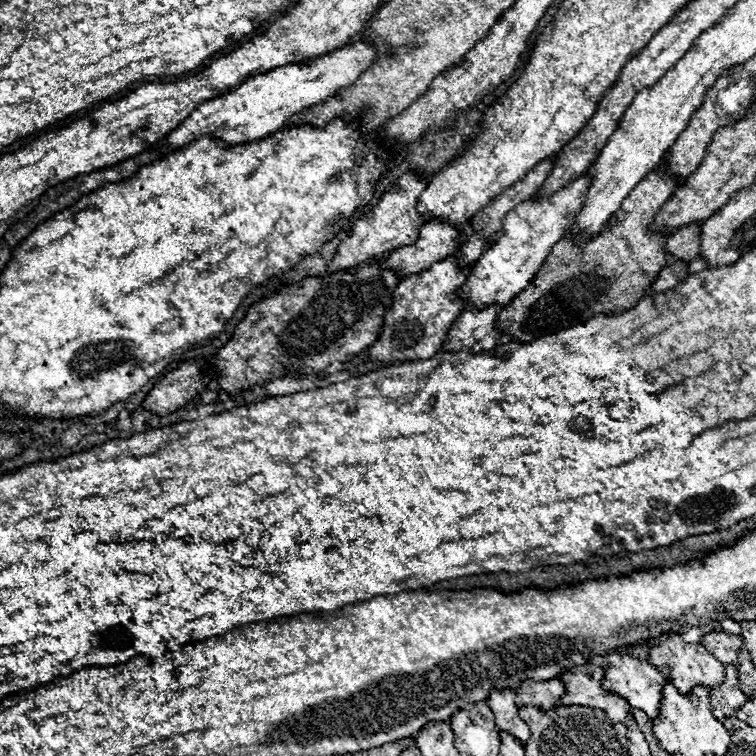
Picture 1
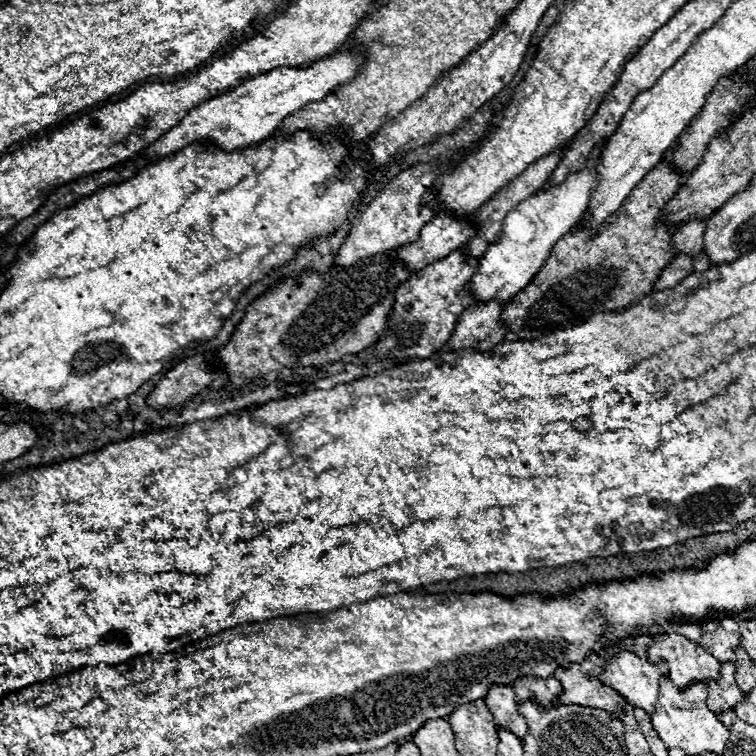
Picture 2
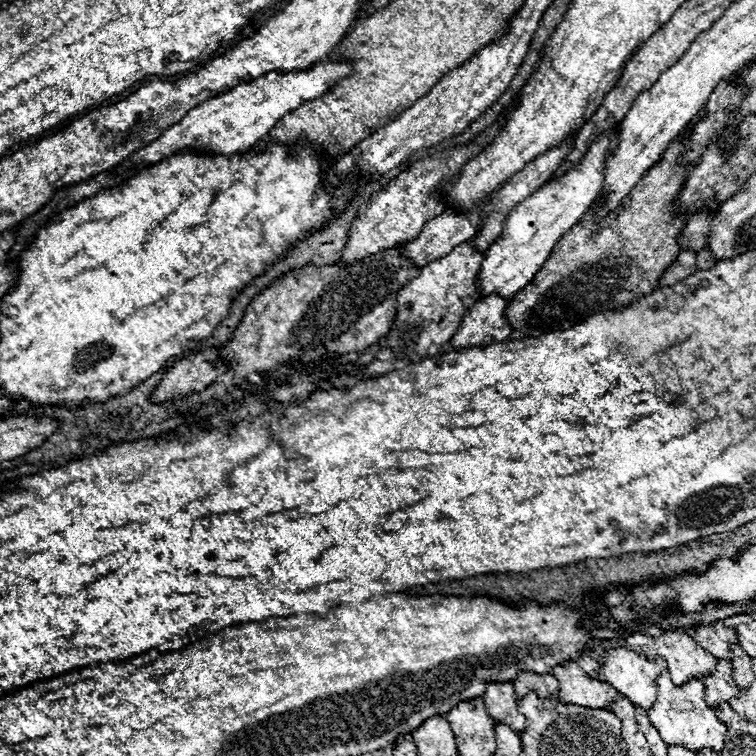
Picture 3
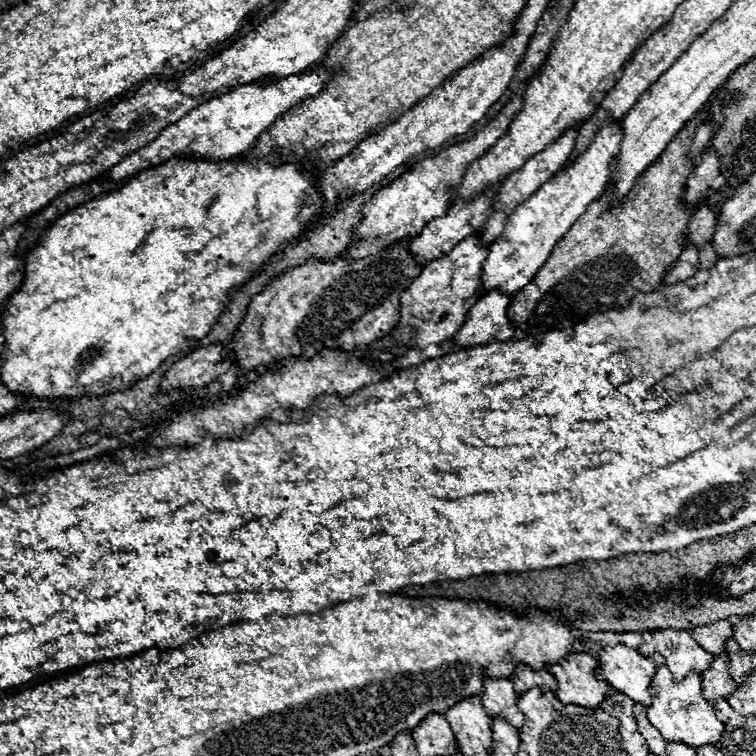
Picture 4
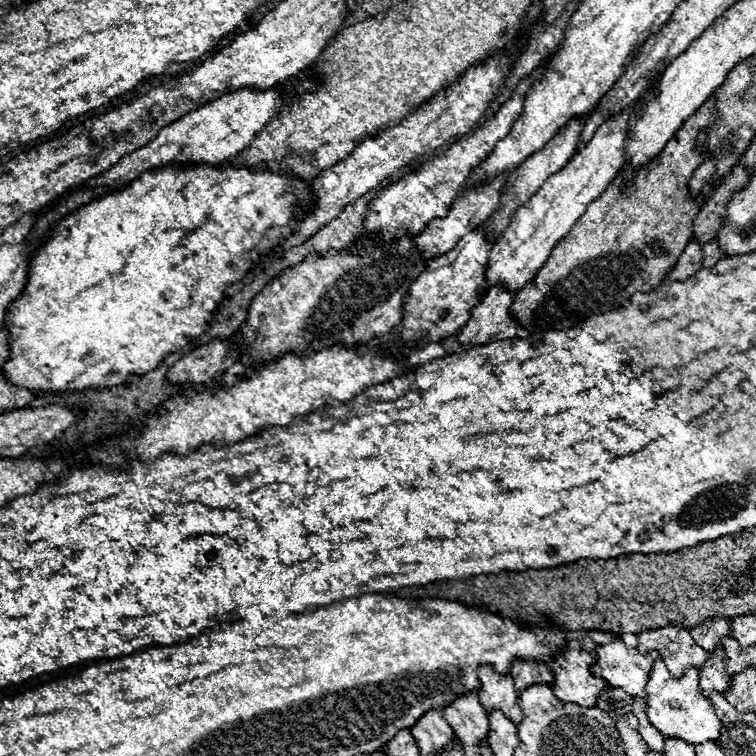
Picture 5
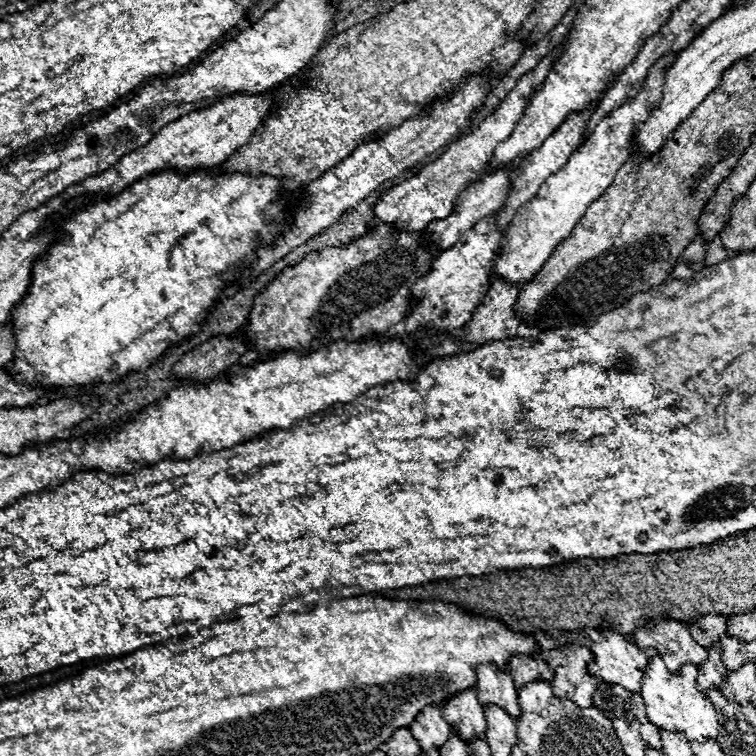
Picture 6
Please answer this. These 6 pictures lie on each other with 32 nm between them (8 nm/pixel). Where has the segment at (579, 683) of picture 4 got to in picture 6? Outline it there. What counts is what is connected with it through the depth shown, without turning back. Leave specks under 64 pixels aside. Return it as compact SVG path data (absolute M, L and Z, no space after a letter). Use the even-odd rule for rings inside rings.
M564 646L552 650L546 662L554 670L552 690L562 700L572 700L582 708L592 706L592 694L598 690L600 680L588 672L592 652L584 646Z

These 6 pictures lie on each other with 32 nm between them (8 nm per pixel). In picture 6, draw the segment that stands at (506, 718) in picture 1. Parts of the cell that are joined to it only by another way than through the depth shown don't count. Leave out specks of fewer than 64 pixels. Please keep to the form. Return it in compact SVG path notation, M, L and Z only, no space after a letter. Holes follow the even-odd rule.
M480 664L476 668L476 678L476 694L484 706L500 706L514 720L520 718L522 712L518 706L518 690L508 672L500 672L492 664Z

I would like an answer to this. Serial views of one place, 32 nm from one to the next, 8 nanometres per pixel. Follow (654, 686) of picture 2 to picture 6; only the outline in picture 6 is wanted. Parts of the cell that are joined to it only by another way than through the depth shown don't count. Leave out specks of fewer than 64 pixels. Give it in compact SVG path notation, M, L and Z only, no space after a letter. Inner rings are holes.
M600 628L600 632L606 640L592 642L594 660L588 664L588 670L610 684L640 694L646 666L658 652L654 648L646 648L644 652L638 646L628 644L622 634L610 628Z

